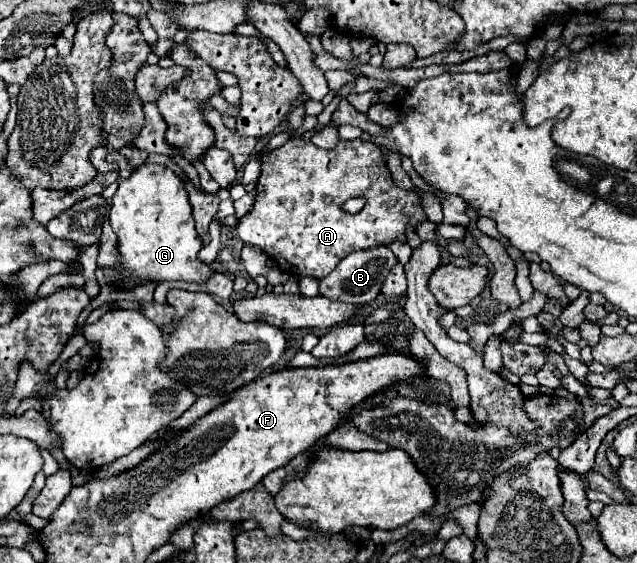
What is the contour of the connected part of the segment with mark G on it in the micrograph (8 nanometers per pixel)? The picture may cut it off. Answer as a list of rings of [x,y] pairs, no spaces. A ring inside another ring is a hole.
[[[145,162],[143,166],[135,168],[135,172],[121,182],[119,190],[111,198],[109,222],[117,234],[121,264],[113,270],[103,270],[107,284],[123,286],[125,280],[121,276],[129,276],[129,270],[133,274],[131,282],[135,286],[179,280],[205,284],[215,274],[211,264],[199,260],[197,256],[203,248],[203,240],[195,230],[189,194],[183,188],[179,176],[167,166]]]

